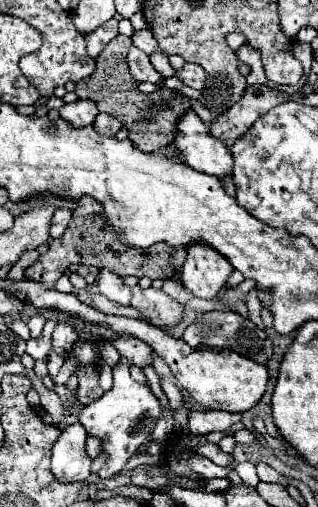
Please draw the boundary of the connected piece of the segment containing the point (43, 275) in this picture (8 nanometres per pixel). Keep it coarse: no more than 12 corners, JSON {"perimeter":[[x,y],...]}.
{"perimeter":[[91,196],[25,270],[49,288],[71,264],[173,278],[187,248],[131,248]]}

